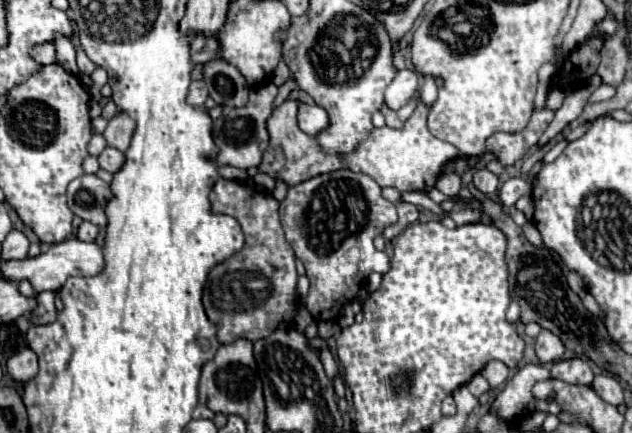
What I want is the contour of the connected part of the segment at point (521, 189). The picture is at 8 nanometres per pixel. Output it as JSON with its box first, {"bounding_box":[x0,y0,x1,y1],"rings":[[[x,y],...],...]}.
{"bounding_box":[500,176,532,208],"rings":[[[518,176],[518,178],[508,178],[502,188],[500,188],[500,200],[502,204],[508,208],[508,206],[514,206],[518,198],[522,196],[528,196],[532,190],[532,184],[526,182],[526,178]]]}

